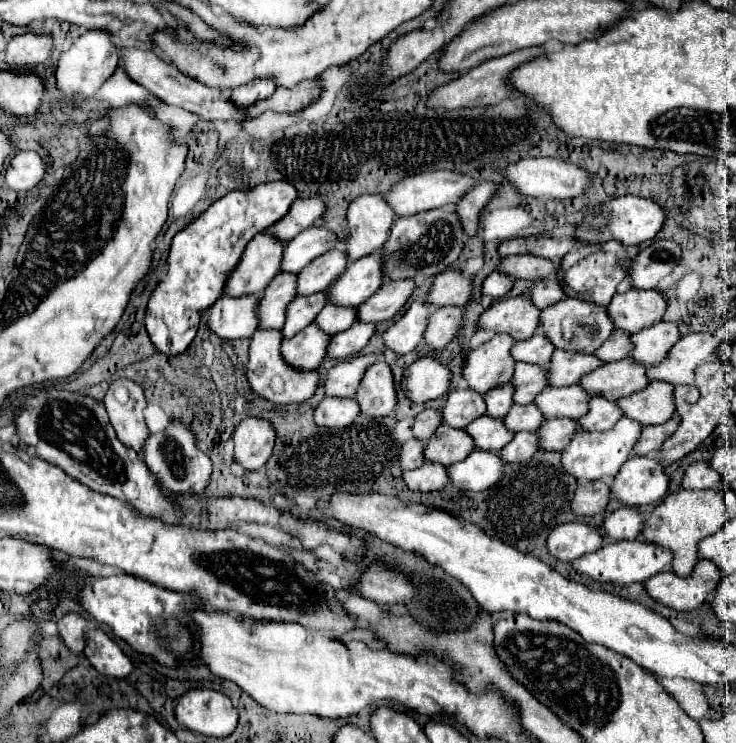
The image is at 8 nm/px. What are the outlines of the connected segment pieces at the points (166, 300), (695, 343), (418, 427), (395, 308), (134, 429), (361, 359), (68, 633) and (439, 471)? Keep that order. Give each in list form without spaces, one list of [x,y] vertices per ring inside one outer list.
[[[284,181],[262,183],[250,191],[232,191],[172,239],[168,273],[160,279],[146,311],[146,329],[160,353],[180,355],[186,351],[198,331],[202,309],[208,309],[222,295],[226,277],[240,261],[250,239],[282,219],[294,199],[296,189]]]
[[[690,333],[668,351],[668,357],[660,365],[648,367],[646,377],[648,381],[692,385],[694,369],[716,353],[716,345],[720,345],[720,339],[710,333]]]
[[[424,409],[422,413],[416,415],[414,425],[412,425],[412,433],[418,441],[424,443],[424,437],[428,437],[428,435],[432,435],[432,431],[436,431],[436,427],[442,421],[442,417],[438,413],[440,413],[438,409]]]
[[[410,279],[404,281],[386,281],[368,301],[358,305],[356,321],[360,323],[380,323],[392,319],[408,301],[414,283]]]
[[[116,379],[110,383],[102,403],[110,415],[110,423],[116,429],[118,439],[142,453],[150,431],[144,421],[144,409],[148,403],[140,385],[130,379]]]
[[[358,355],[336,363],[324,379],[324,393],[328,397],[352,397],[360,385],[360,377],[376,361],[376,355]]]
[[[66,613],[58,623],[58,633],[64,641],[64,645],[74,651],[74,653],[82,653],[84,651],[84,619],[78,613]]]
[[[424,463],[418,469],[404,471],[404,483],[412,491],[430,493],[430,491],[442,489],[448,483],[448,473],[446,473],[446,467],[438,463]]]

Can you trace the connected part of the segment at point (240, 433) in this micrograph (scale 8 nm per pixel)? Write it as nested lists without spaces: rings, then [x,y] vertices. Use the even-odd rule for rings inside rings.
[[[246,417],[234,429],[234,463],[252,473],[266,465],[274,447],[274,427],[266,419]]]

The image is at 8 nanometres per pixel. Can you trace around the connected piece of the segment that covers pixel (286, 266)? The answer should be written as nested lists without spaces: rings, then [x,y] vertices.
[[[308,227],[290,239],[284,247],[284,259],[280,261],[280,271],[298,273],[318,255],[330,251],[338,243],[336,235],[324,227]]]

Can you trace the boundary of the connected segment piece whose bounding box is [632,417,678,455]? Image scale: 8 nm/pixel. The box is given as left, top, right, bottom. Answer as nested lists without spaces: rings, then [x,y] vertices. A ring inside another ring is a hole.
[[[672,417],[664,425],[650,425],[644,427],[640,433],[640,441],[636,441],[632,455],[652,455],[652,451],[658,451],[660,445],[676,431],[678,417]]]

